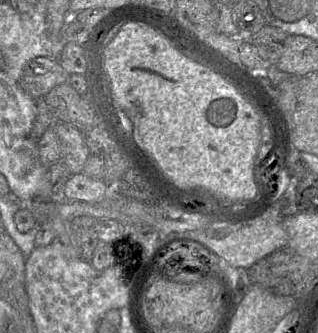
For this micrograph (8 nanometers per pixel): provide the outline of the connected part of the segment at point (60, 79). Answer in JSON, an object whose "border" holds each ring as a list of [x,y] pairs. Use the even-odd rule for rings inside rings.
{"border":[[[37,57],[25,66],[18,84],[36,100],[44,98],[54,87],[67,83],[69,75],[58,59]]]}

